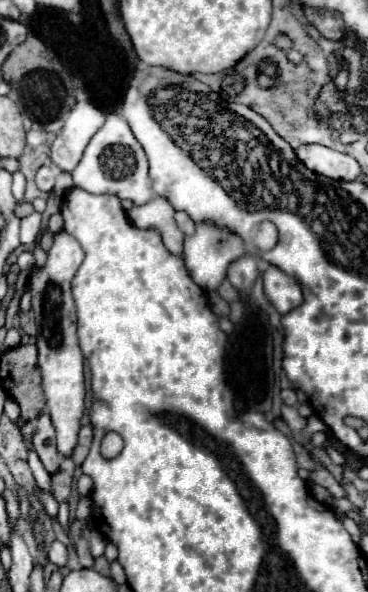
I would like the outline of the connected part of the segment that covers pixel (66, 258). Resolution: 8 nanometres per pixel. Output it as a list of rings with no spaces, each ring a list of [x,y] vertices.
[[[65,230],[55,234],[55,242],[47,252],[47,262],[41,270],[29,278],[31,310],[35,314],[37,336],[35,344],[39,350],[39,370],[43,376],[43,390],[47,410],[56,430],[57,450],[61,456],[69,456],[77,444],[79,420],[85,408],[85,378],[83,378],[83,354],[77,340],[77,312],[71,296],[71,280],[83,262],[81,244],[71,238]]]

